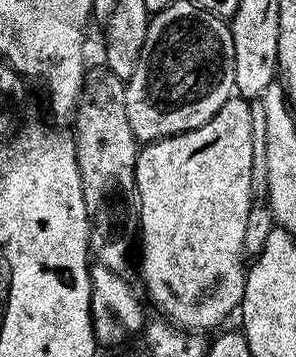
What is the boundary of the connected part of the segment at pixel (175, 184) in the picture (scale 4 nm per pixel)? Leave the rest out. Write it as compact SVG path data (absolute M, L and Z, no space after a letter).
M234 97L226 101L223 109L194 131L182 135L172 135L170 139L158 139L156 143L146 143L137 153L137 202L139 212L139 255L141 251L141 275L145 278L145 287L149 290L149 299L162 311L164 318L174 327L186 333L206 333L212 327L220 328L229 314L236 312L245 295L245 273L247 256L245 254L244 234L247 233L247 217L253 199L253 111L250 100Z

